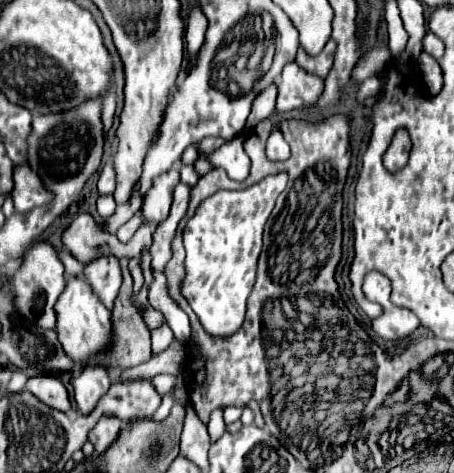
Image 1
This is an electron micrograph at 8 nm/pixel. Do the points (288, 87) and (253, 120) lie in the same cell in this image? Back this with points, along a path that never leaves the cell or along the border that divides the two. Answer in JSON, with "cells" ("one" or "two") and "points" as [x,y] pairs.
{"cells":"two","points":[[272,119],[272,116],[275,113],[275,100],[277,100],[278,98],[278,88],[276,86],[276,83]]}

